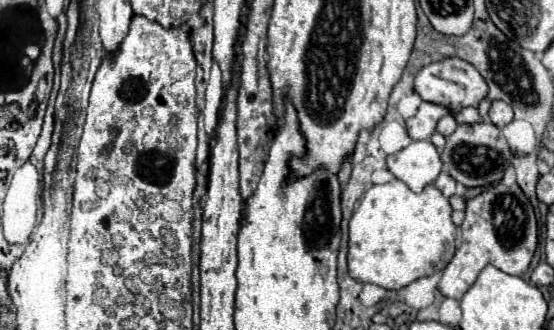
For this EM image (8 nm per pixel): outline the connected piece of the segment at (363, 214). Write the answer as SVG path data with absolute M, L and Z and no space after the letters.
M386 154L384 160L386 168L376 168L376 172L370 174L370 186L356 200L348 224L348 274L360 282L372 282L386 290L400 290L422 276L432 276L444 266L446 258L454 252L456 226L450 220L452 206L440 190L434 188L434 182L420 194L412 192L404 182L392 180L388 156Z

